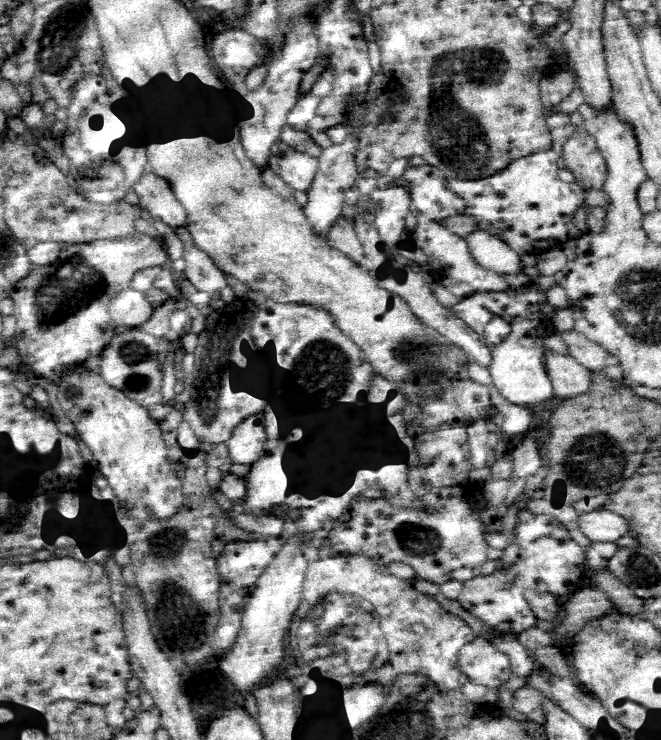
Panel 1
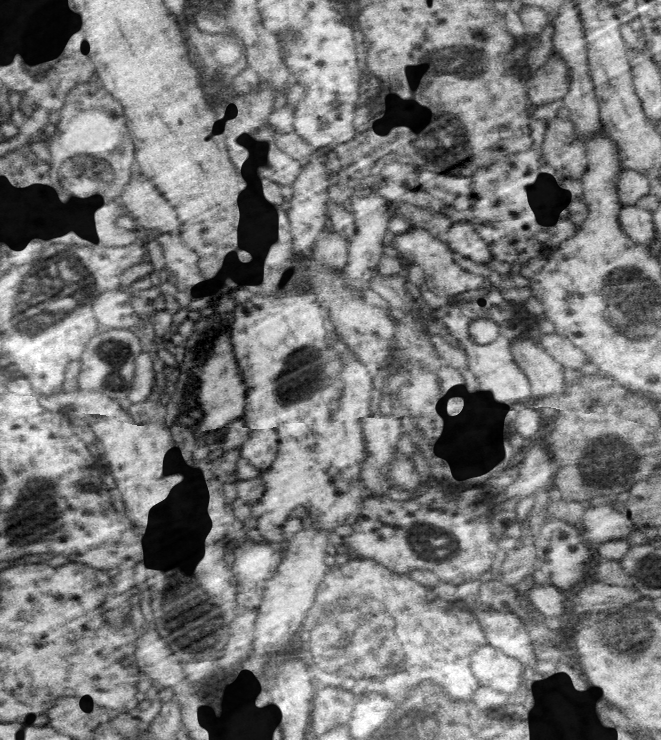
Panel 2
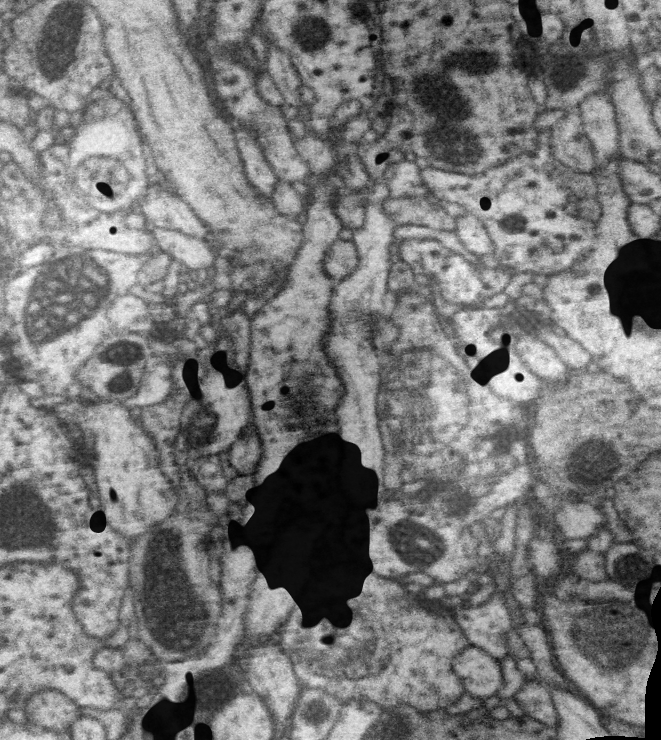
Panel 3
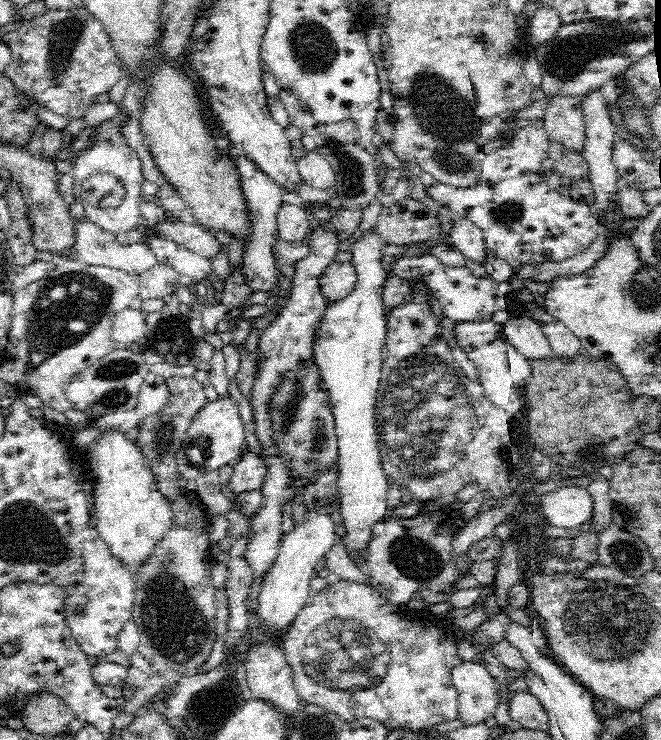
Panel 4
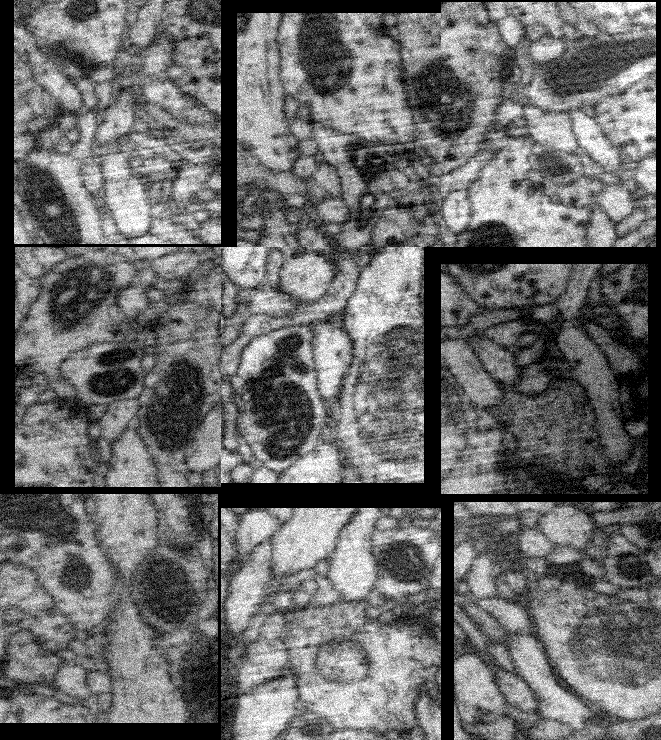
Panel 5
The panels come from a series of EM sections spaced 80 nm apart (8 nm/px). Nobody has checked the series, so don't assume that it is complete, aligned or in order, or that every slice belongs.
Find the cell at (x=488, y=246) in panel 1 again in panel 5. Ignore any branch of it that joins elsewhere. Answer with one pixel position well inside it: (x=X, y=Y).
(x=456, y=208)

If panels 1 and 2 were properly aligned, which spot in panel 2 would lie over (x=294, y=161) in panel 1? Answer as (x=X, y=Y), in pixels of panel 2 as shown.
(x=279, y=160)

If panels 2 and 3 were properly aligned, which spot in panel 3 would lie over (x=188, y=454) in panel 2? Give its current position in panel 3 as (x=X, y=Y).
(x=173, y=453)

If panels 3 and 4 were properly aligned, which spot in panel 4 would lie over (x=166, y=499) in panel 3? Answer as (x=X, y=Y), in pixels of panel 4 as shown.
(x=168, y=513)

